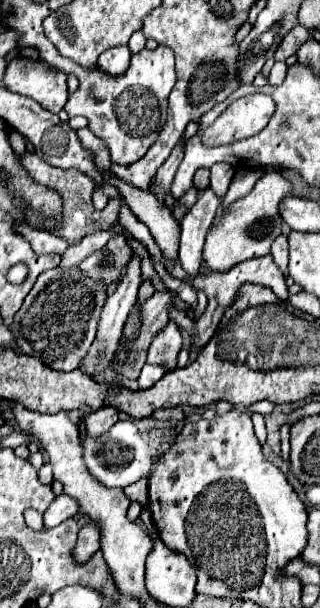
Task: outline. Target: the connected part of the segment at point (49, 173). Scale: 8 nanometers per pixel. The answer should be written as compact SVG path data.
M26 154L22 158L22 166L30 172L30 176L38 182L38 184L44 184L44 186L50 186L54 190L58 190L62 194L62 202L64 202L64 210L62 210L62 220L58 226L50 226L50 230L68 240L70 244L76 244L84 234L92 232L92 230L106 230L110 228L114 222L116 222L116 214L118 214L118 208L120 208L120 202L118 200L110 200L108 202L108 208L104 212L96 212L94 206L92 206L92 192L94 192L94 182L80 170L60 170L60 168L54 168L50 164L46 164L44 160L40 160L36 154Z

